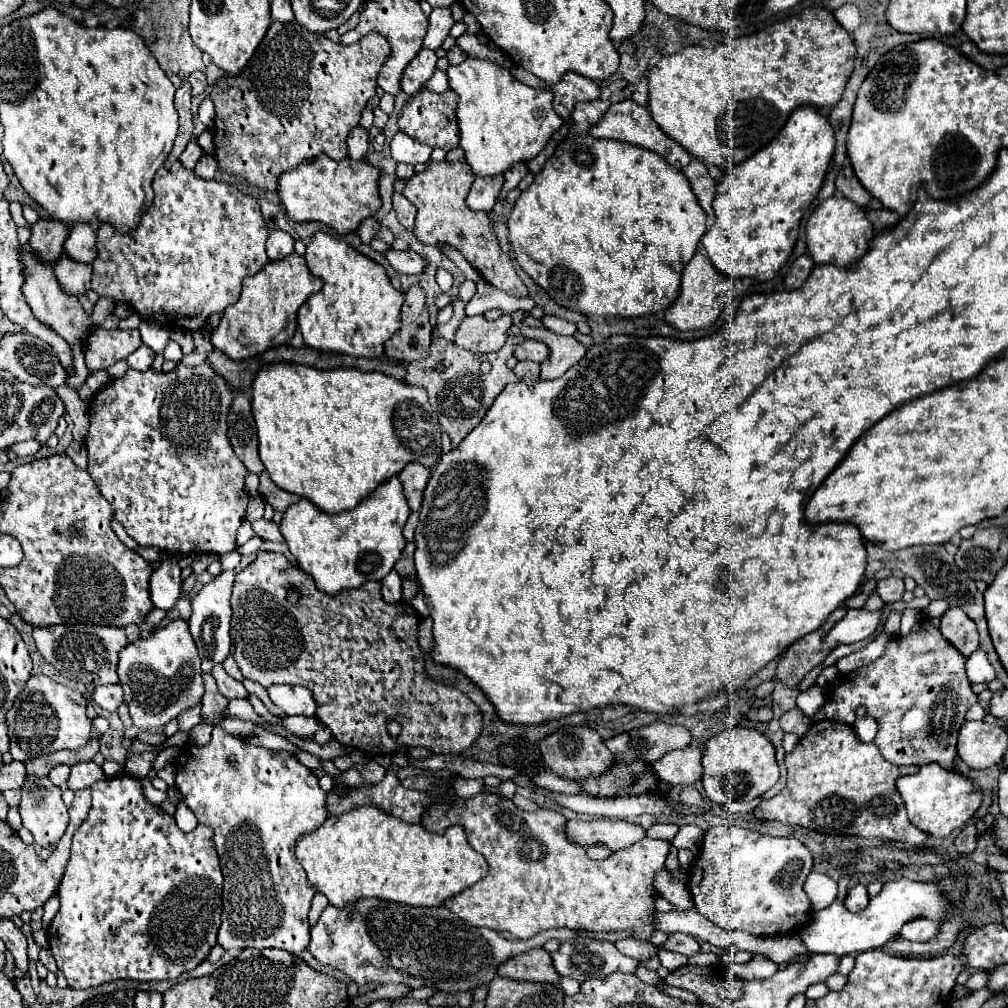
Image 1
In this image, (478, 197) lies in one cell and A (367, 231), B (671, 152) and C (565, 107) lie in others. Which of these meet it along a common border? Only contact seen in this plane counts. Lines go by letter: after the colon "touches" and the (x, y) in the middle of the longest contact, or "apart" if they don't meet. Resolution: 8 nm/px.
A: apart
B: apart
C: apart

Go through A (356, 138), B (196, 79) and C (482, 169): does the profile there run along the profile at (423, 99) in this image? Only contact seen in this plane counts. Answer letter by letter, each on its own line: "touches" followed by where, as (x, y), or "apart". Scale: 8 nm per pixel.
A: apart
B: apart
C: touches (455, 113)

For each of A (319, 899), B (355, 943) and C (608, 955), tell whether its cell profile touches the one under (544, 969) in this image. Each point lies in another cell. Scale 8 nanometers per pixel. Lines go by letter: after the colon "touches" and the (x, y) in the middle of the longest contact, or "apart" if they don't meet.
A: apart
B: touches (517, 954)
C: touches (553, 965)

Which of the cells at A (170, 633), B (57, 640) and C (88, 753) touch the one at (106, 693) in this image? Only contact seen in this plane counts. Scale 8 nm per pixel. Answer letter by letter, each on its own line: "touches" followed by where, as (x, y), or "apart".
A: touches (122, 691)
B: touches (106, 684)
C: apart

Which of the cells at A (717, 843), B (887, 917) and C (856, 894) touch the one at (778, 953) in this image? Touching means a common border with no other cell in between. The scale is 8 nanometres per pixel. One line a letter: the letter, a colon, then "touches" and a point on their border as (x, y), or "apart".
A: touches (760, 935)
B: touches (803, 943)
C: apart

